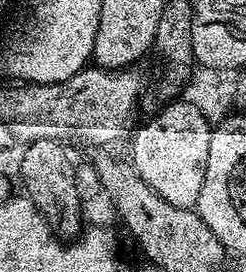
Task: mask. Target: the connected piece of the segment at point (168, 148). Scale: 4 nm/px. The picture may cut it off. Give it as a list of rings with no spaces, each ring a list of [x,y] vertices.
[[[174,99],[151,121],[140,125],[128,152],[130,164],[160,199],[172,203],[172,207],[194,209],[200,199],[200,187],[204,187],[204,170],[208,167],[211,122],[192,103]]]

